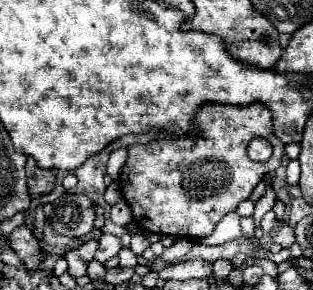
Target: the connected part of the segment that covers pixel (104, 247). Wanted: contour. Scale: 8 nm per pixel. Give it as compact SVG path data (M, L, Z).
M103 233L101 239L99 239L99 249L95 253L95 261L105 263L111 257L115 257L121 249L123 249L123 245L121 245L121 239L119 237L115 237L111 233Z

